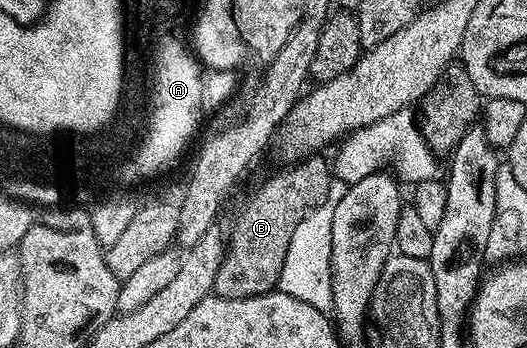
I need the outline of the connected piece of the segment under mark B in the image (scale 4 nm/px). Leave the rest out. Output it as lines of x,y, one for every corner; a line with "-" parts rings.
306,155
287,169
266,177
250,193
250,198
238,209
230,237
225,238
220,269
216,271
213,296
224,299
248,299
271,292
280,279
292,231
313,209
327,204
332,169
322,155

